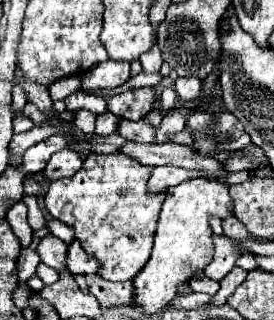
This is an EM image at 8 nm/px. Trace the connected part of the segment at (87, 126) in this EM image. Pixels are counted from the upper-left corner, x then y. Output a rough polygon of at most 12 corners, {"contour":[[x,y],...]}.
{"contour":[[88,110],[75,112],[75,126],[93,134],[96,115]]}

